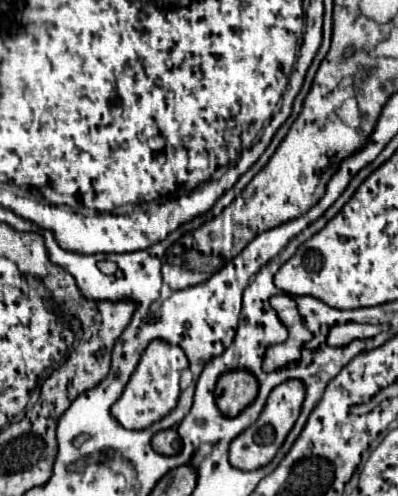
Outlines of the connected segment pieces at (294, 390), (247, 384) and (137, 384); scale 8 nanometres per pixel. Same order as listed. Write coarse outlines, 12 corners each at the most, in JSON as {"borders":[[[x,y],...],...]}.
{"borders":[[[275,386],[259,420],[231,442],[229,462],[257,470],[299,418],[305,386]],[[247,370],[217,380],[215,404],[233,418],[255,400],[259,384]],[[161,340],[143,352],[111,412],[143,430],[179,400],[185,352]]]}

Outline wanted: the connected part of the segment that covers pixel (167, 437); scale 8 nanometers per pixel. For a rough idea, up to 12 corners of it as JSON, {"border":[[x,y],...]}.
{"border":[[175,428],[155,434],[153,450],[165,456],[181,452]]}

